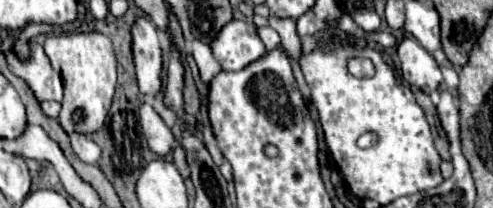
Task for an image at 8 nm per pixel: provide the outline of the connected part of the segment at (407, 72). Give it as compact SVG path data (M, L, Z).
M406 37L398 45L402 77L424 93L432 93L442 83L442 73L434 57L412 37Z

